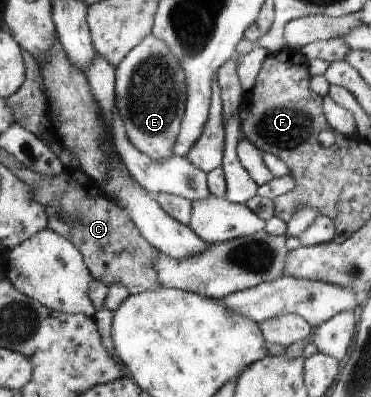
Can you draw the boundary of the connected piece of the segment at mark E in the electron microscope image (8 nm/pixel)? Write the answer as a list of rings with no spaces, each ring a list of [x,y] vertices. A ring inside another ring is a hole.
[[[155,34],[148,35],[143,43],[140,43],[133,51],[130,51],[130,53],[126,55],[126,58],[118,67],[117,71],[117,105],[121,114],[122,122],[124,122],[128,140],[132,145],[134,145],[134,147],[136,147],[136,149],[143,152],[145,155],[151,156],[154,160],[168,160],[171,156],[176,156],[173,153],[173,150],[177,140],[179,139],[185,111],[187,109],[187,102],[189,99],[188,87],[187,73],[184,72],[183,65],[179,61],[179,58],[173,53],[173,50]]]

